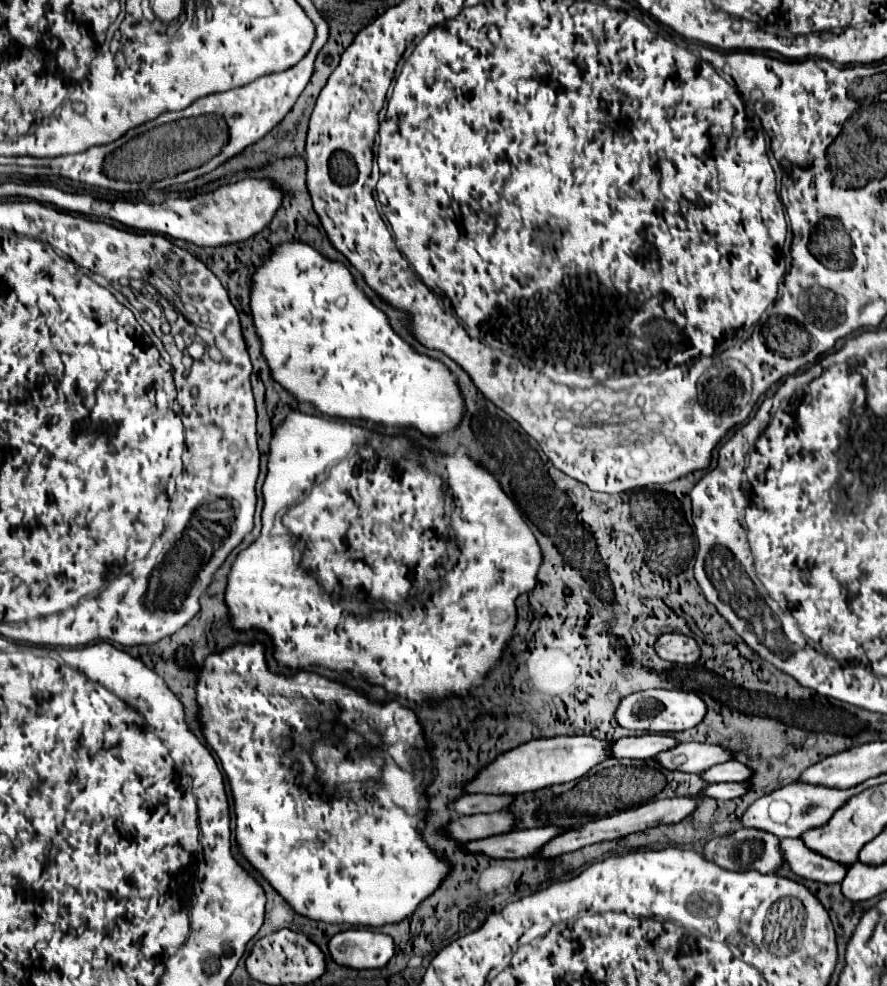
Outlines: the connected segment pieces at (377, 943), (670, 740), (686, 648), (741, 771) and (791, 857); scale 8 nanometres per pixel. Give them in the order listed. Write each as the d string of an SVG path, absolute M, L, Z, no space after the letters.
M345 930L329 940L331 958L349 968L383 968L395 954L391 936L373 930Z
M643 734L621 738L613 744L613 758L641 758L649 760L657 754L671 750L679 744L677 738L669 734Z
M663 634L657 644L657 654L675 664L697 664L701 658L701 648L695 638L685 634Z
M729 760L725 764L717 764L709 768L707 772L701 774L701 778L709 780L711 784L719 784L719 782L745 782L753 774L755 772L747 764L741 764L739 760Z
M785 838L781 840L781 848L785 852L785 860L789 868L805 880L815 882L843 882L847 874L847 864L839 864L835 860L829 860L821 856L819 852L805 848L805 842L801 838Z

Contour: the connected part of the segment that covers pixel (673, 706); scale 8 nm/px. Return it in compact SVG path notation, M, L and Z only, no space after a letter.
M645 690L635 692L621 700L617 710L617 722L629 730L645 730L645 732L679 732L697 726L707 714L707 704L697 692L687 690Z

